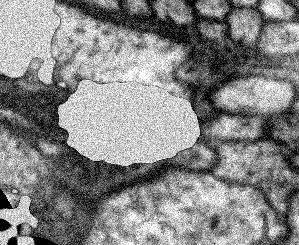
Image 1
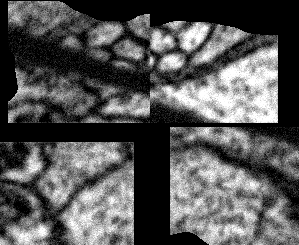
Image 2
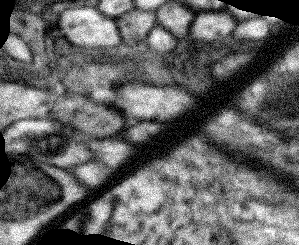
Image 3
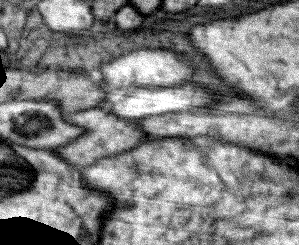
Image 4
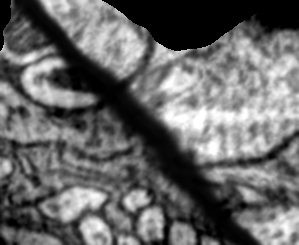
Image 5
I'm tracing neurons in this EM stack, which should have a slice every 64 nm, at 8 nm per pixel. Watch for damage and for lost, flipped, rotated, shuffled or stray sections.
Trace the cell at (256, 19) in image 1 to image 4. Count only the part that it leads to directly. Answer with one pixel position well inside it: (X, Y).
(107, 6)

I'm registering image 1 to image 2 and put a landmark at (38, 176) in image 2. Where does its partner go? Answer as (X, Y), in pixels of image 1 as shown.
(287, 168)

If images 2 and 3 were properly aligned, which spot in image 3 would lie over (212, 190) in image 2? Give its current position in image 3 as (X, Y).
(165, 178)

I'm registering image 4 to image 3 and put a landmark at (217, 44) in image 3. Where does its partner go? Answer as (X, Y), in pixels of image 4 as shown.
(178, 14)

